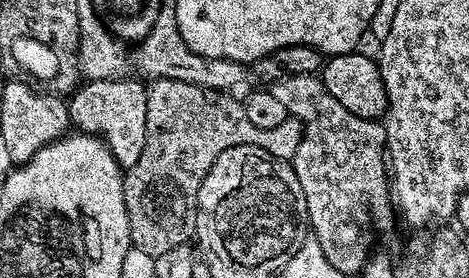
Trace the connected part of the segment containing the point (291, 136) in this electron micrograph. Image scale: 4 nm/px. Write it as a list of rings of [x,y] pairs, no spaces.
[[[155,79],[147,86],[146,104],[146,136],[144,150],[136,165],[125,168],[122,176],[124,189],[124,205],[128,209],[128,229],[133,247],[152,256],[168,253],[168,249],[176,249],[176,245],[187,242],[188,228],[192,223],[194,199],[206,176],[208,169],[224,153],[224,149],[253,145],[259,147],[271,159],[279,161],[293,160],[296,145],[300,145],[302,124],[293,117],[287,117],[276,129],[256,129],[251,116],[234,100],[233,94],[225,91],[209,91],[196,85],[188,85],[188,81],[172,81],[171,79]]]

